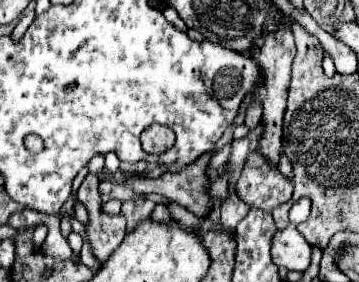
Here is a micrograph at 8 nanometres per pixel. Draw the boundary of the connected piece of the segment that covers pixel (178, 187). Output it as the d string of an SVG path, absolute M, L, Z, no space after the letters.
M206 152L206 154L202 154L202 158L196 158L192 164L188 164L186 170L176 172L176 174L166 172L164 176L160 176L160 178L156 178L156 180L146 178L146 176L136 174L136 172L122 172L122 170L118 170L118 172L114 172L114 174L108 174L104 168L98 172L98 176L100 176L100 180L128 186L128 188L132 188L132 190L138 192L138 194L142 194L142 192L156 192L156 194L162 194L162 196L166 196L166 198L170 198L170 200L182 204L182 206L188 208L190 212L202 214L202 216L204 216L204 212L210 210L208 198L206 198L206 194L204 194L204 186L206 186L206 184L204 184L204 178L206 178L204 172L206 172L206 168L208 168L208 164L210 164L210 158L212 158L212 152Z

